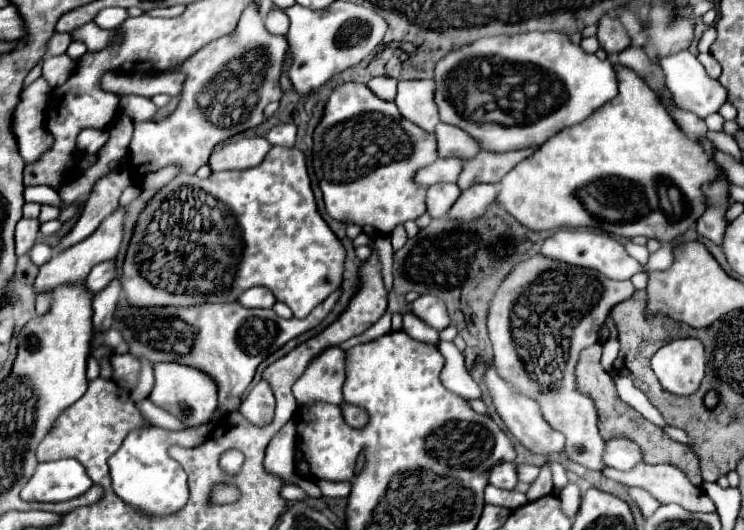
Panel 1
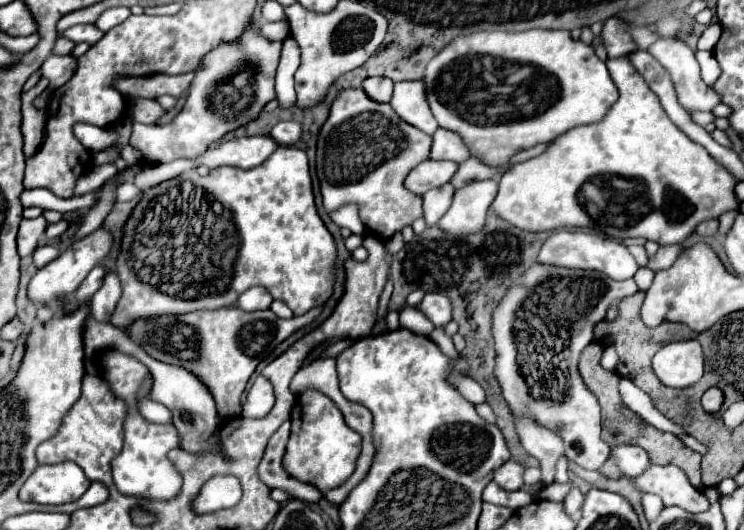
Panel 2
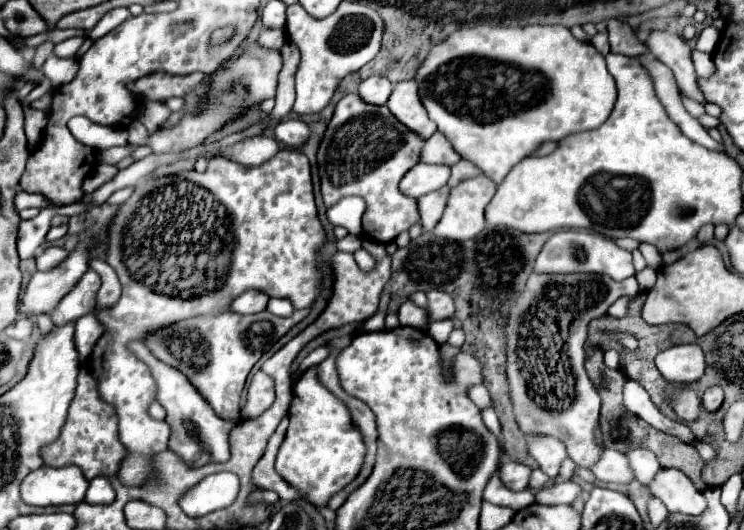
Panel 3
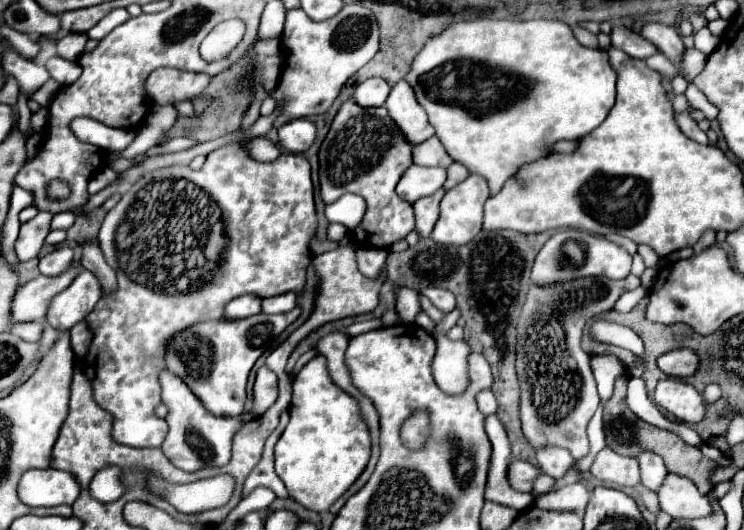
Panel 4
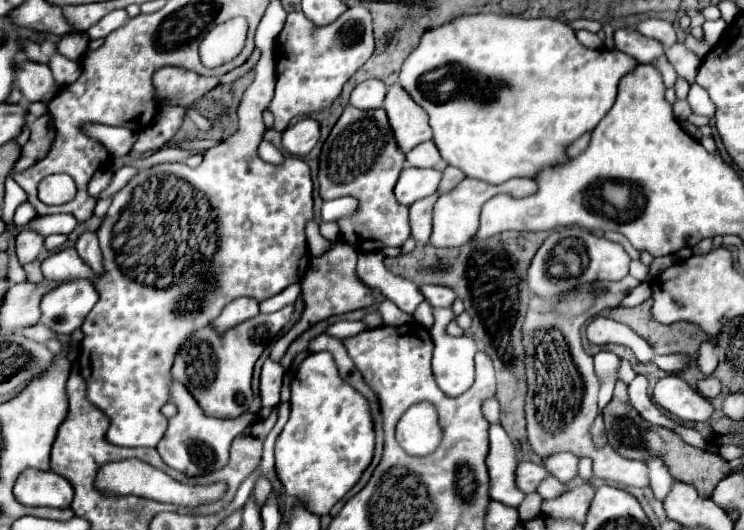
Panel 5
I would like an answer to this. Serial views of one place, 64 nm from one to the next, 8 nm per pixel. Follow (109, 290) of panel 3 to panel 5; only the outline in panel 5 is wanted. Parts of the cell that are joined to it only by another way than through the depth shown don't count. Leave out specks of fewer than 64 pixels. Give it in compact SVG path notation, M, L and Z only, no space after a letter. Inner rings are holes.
M82 232L80 238L76 240L76 250L80 254L80 258L96 272L102 272L102 254L100 254L100 246L98 246L98 238L96 232Z

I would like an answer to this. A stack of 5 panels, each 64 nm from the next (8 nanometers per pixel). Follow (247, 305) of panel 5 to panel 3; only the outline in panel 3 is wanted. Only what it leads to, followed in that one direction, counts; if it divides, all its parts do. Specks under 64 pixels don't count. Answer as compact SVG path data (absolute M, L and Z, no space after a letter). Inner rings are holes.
M250 290L244 292L242 296L238 296L232 304L230 304L230 312L238 312L238 314L258 314L262 310L266 310L266 302L268 296L258 292L258 290Z

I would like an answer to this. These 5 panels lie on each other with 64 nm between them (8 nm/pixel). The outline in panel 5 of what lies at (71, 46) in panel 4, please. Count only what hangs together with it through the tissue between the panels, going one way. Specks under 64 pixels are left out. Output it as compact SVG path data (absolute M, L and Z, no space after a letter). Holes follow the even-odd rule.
M70 32L70 34L62 36L62 40L58 42L58 52L74 62L80 62L84 58L84 54L88 52L88 42L90 42L90 38L86 32L82 32L82 34Z

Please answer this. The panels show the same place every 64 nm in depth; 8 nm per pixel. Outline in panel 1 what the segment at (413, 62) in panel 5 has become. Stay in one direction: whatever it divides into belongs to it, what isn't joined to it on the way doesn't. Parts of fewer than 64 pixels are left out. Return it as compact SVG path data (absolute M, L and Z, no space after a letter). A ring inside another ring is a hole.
M560 32L486 36L472 44L458 46L458 50L450 50L450 54L438 60L434 68L434 84L434 102L438 106L440 120L462 128L480 144L480 150L496 154L542 146L560 130L584 122L592 112L610 102L618 88L614 68L608 58L600 60L594 54L584 52Z

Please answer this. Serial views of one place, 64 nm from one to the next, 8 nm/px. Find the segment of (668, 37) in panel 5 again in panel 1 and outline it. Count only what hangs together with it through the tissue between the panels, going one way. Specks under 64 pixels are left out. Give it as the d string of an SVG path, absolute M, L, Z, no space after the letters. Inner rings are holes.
M680 50L676 54L668 54L660 58L660 66L666 74L666 84L670 88L670 92L674 94L674 102L682 108L682 110L690 110L696 116L704 118L708 114L718 112L718 108L726 102L726 90L720 86L718 80L708 78L708 74L704 72L702 64L696 60L694 54L690 54L688 50Z

